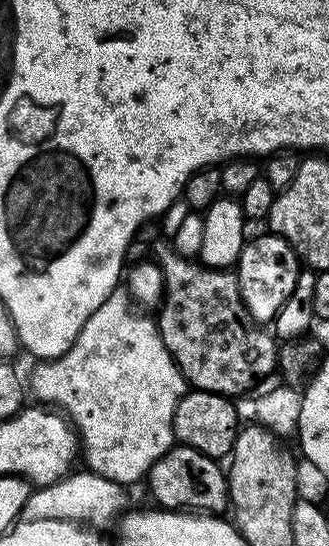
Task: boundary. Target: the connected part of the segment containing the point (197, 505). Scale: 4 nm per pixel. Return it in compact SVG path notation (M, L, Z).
M178 451L171 452L162 460L153 463L146 474L146 484L152 488L152 497L157 506L173 511L195 511L200 515L215 514L223 505L229 504L228 479L225 470L219 469L213 458L195 451L183 457Z

